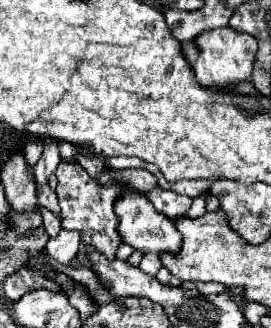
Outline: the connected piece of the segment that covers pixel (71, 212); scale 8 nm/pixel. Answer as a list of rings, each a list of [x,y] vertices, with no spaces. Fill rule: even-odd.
[[[61,161],[55,173],[57,173],[57,179],[59,179],[59,185],[57,185],[55,191],[57,191],[59,207],[61,207],[61,215],[59,215],[61,227],[67,229],[67,231],[79,231],[81,233],[79,251],[69,265],[71,267],[91,267],[89,257],[87,257],[89,247],[103,253],[107,259],[115,259],[117,247],[121,245],[122,239],[116,230],[113,205],[121,197],[123,189],[119,185],[99,185],[77,163]]]

